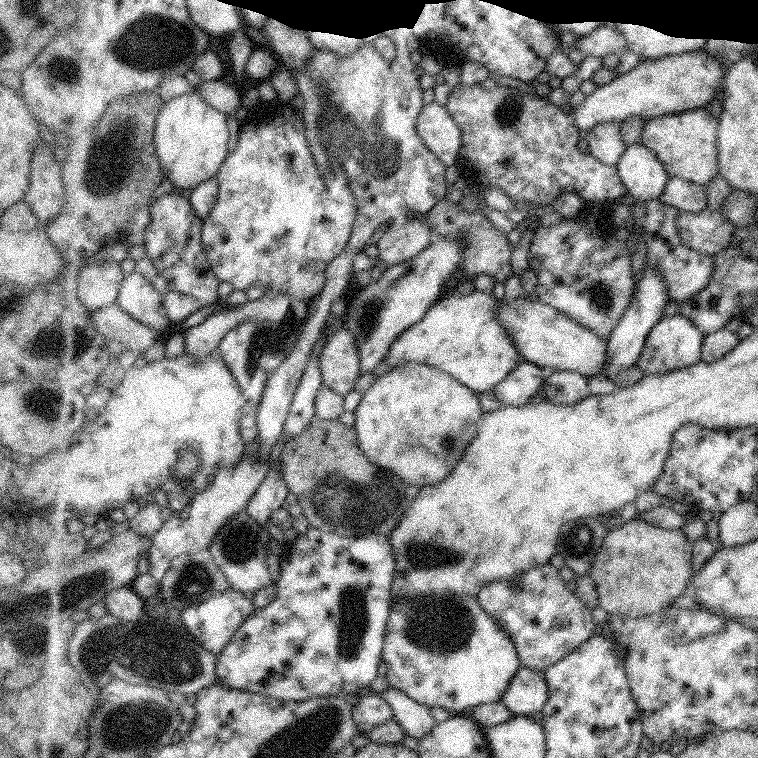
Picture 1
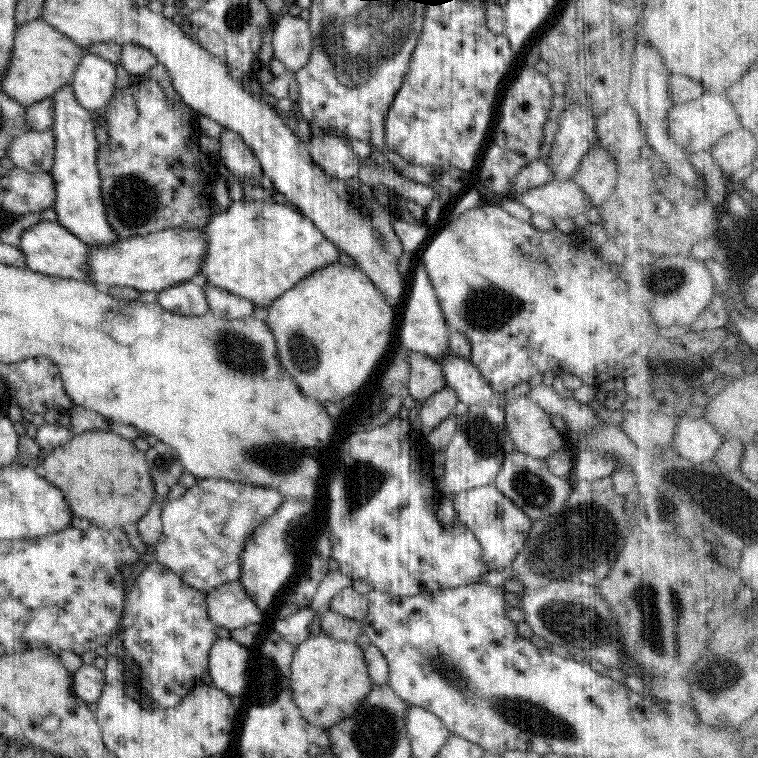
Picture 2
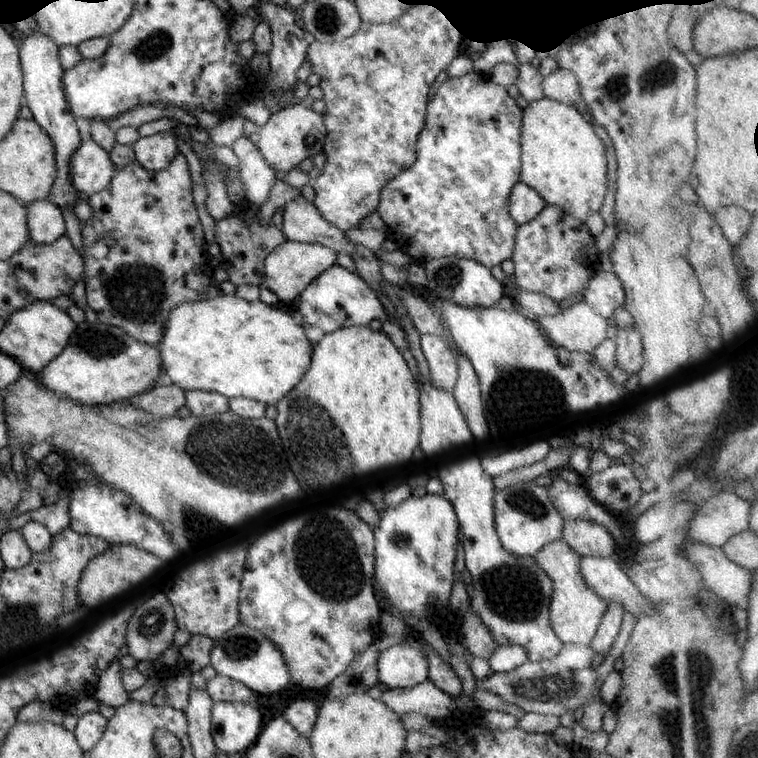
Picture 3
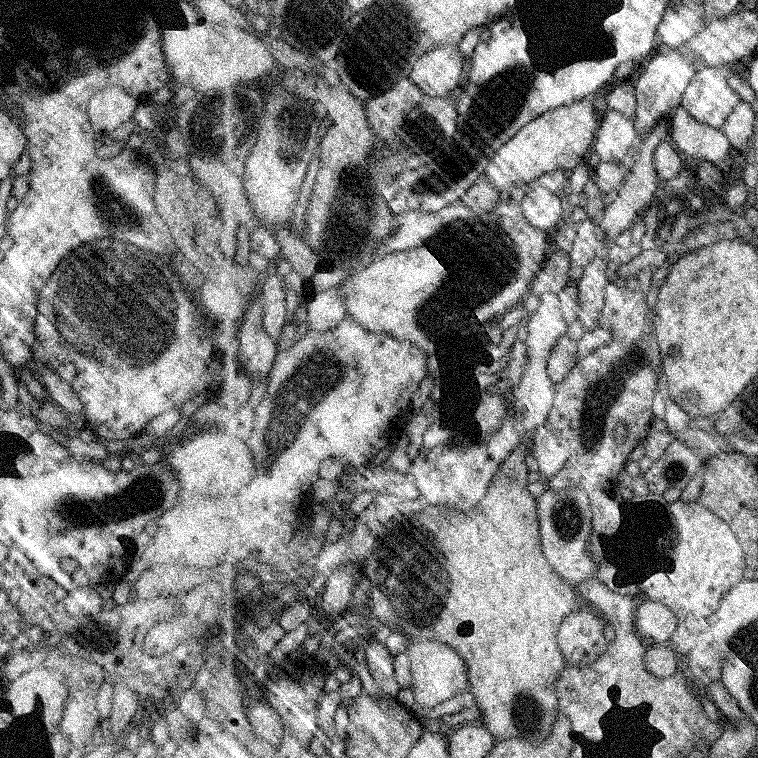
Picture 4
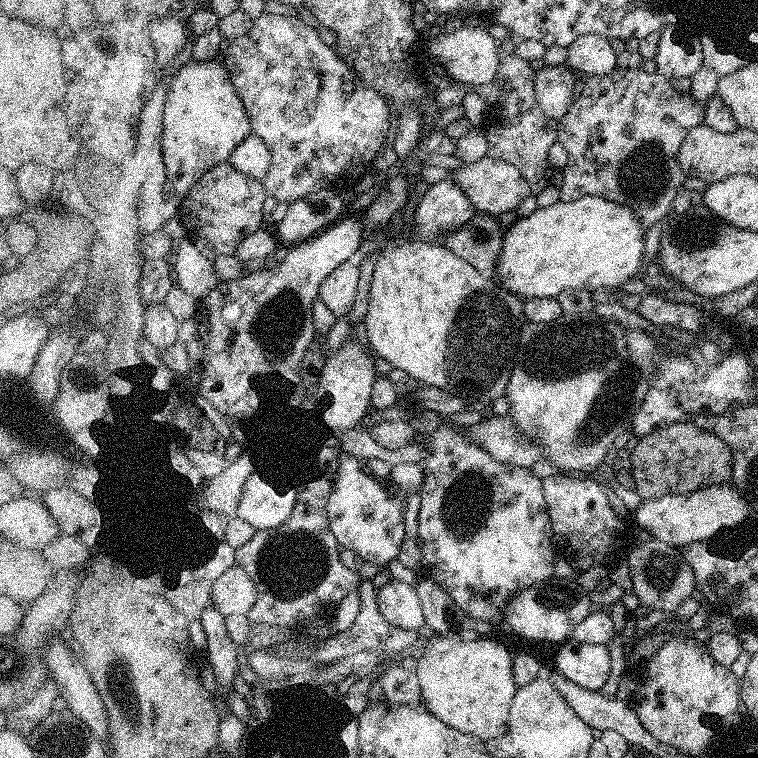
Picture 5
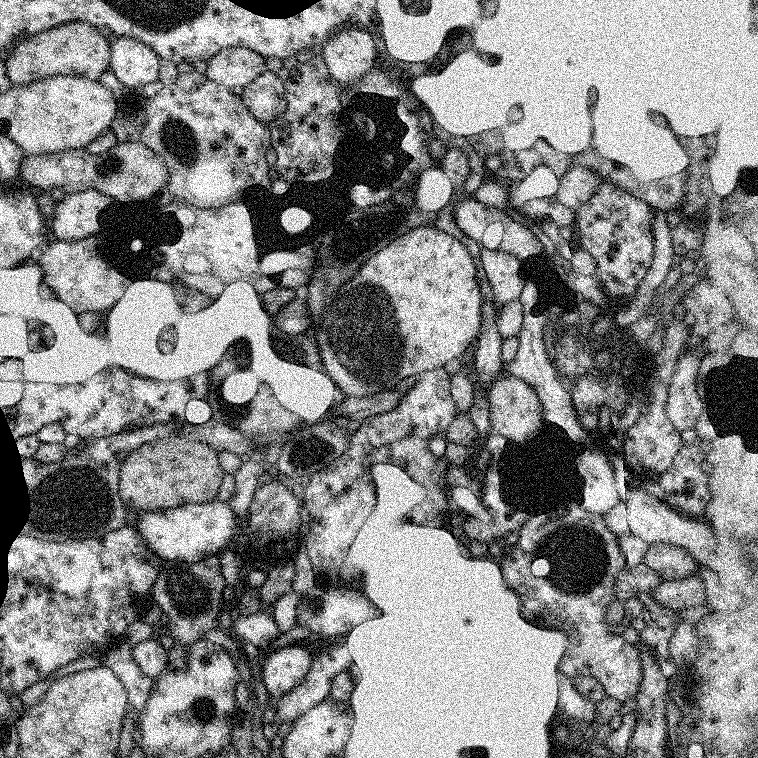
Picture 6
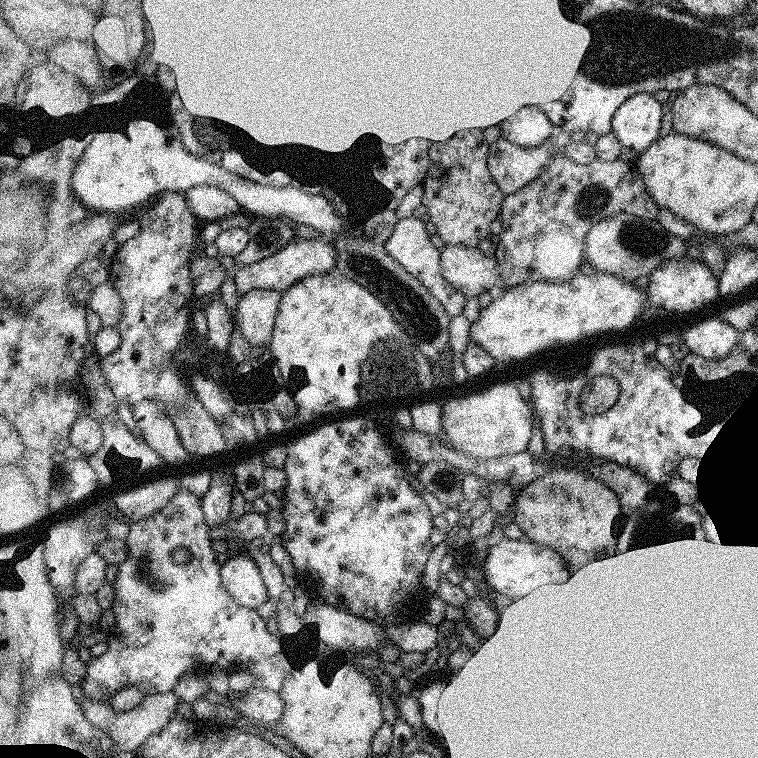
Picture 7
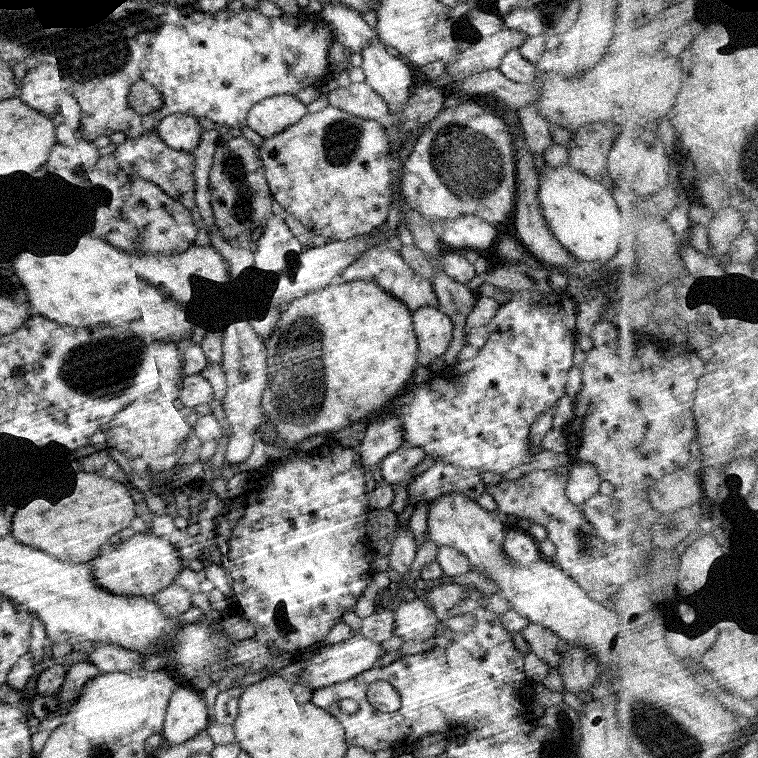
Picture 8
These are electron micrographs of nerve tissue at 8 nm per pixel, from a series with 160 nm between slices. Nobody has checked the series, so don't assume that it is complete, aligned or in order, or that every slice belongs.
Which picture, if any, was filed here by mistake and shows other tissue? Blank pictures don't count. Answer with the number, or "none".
4

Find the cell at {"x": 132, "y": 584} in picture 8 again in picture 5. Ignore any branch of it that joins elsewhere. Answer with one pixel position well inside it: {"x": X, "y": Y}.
{"x": 680, "y": 521}

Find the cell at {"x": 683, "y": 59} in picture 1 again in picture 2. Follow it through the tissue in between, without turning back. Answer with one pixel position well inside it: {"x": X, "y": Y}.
{"x": 346, "y": 213}

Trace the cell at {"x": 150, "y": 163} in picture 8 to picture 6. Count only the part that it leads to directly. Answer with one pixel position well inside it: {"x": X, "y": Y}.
{"x": 264, "y": 98}

